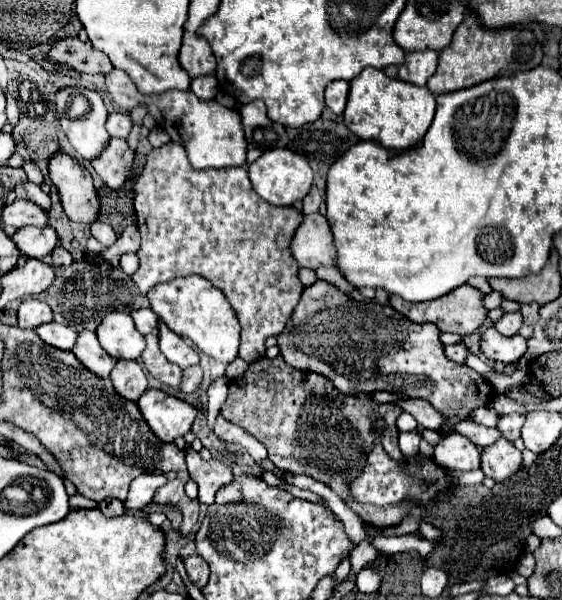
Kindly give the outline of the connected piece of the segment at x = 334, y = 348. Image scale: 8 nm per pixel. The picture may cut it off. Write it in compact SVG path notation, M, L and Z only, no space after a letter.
M316 281L302 291L286 329L278 335L278 347L288 365L324 375L346 395L388 391L426 399L444 417L442 435L454 431L454 425L492 399L492 387L482 375L444 355L444 343L434 323L412 323L380 303L354 301L326 281Z

